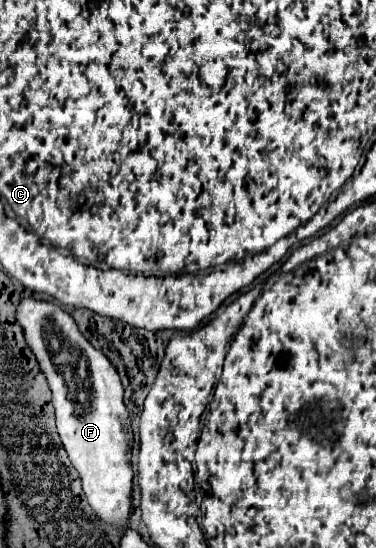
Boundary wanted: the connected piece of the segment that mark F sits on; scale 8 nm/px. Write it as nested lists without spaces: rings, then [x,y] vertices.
[[[22,298],[16,306],[16,322],[20,324],[26,344],[36,356],[40,370],[44,372],[48,386],[52,390],[52,404],[56,410],[56,426],[62,438],[62,444],[68,452],[70,462],[80,472],[84,494],[92,506],[92,510],[104,522],[128,522],[132,510],[132,428],[130,418],[126,416],[126,406],[122,402],[122,382],[116,368],[108,362],[108,358],[96,350],[78,330],[74,318],[62,310],[58,304],[42,302],[34,298]]]

